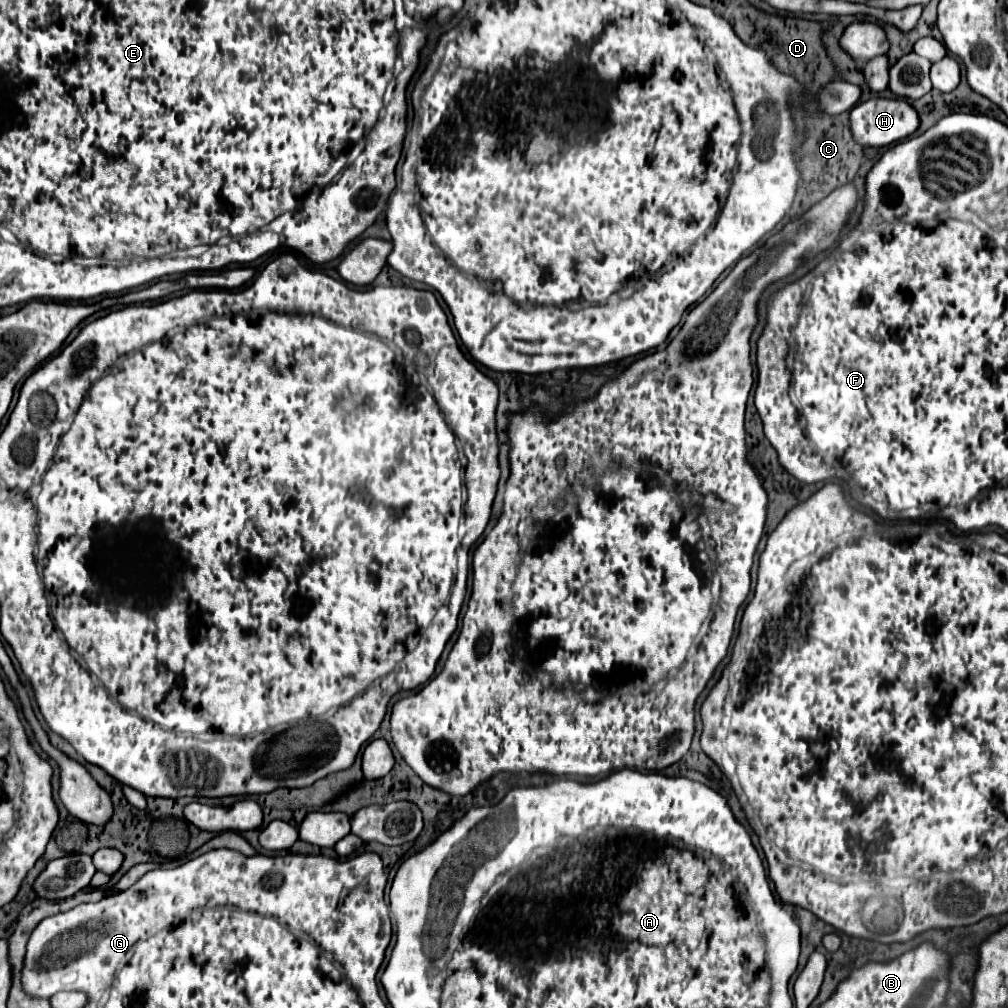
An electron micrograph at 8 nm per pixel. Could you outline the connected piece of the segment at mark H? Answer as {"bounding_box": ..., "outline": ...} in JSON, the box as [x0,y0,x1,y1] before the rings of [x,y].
{"bounding_box":[850,99,918,147],"outline":[[[868,99],[850,111],[852,139],[862,147],[888,147],[912,135],[918,129],[918,123],[918,113],[902,99]]]}

